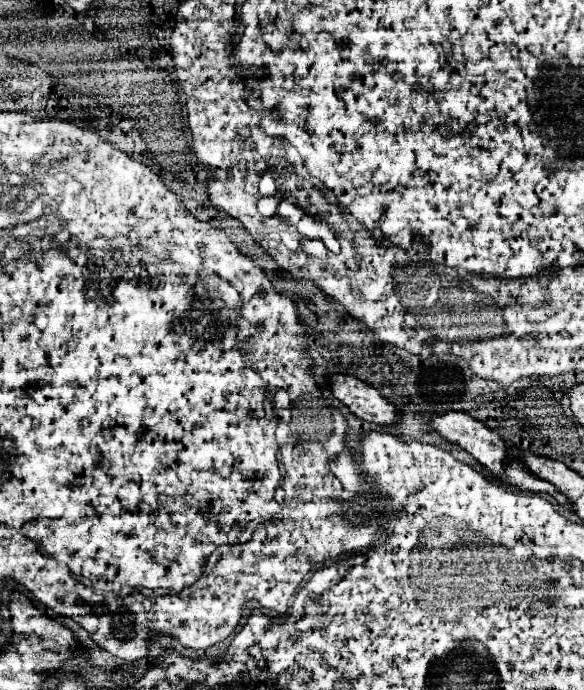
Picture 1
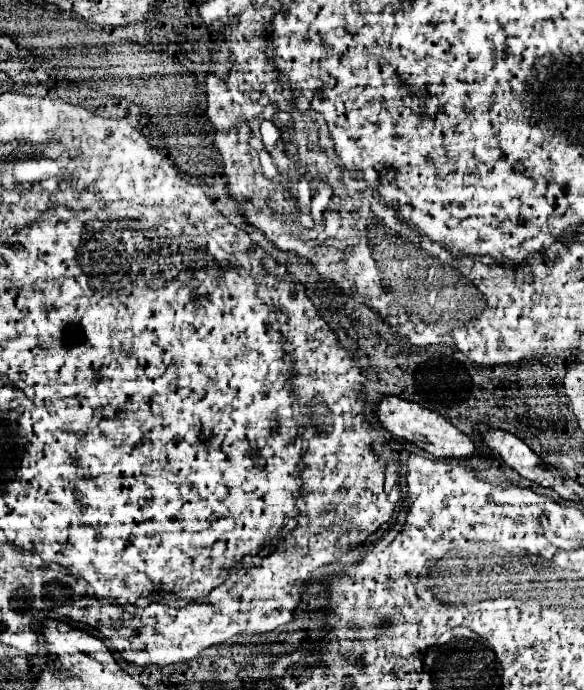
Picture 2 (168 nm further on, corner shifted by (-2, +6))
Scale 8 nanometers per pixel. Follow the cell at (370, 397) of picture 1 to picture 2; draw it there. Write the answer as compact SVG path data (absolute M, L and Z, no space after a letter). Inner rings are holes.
M388 396L380 402L376 416L388 432L392 432L394 436L398 436L402 440L416 444L418 448L426 450L434 458L472 458L472 456L486 456L488 458L490 456L488 450L480 452L474 446L474 442L470 440L470 436L460 432L450 420L446 420L438 412L432 412L432 410L428 410L416 402L408 402L408 400L396 398L396 396Z

